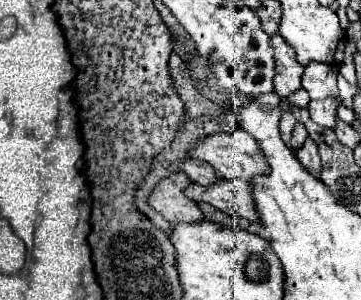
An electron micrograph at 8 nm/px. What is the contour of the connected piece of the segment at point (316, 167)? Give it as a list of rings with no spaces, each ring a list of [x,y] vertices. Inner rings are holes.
[[[306,140],[304,146],[298,150],[298,160],[300,164],[314,176],[314,178],[320,178],[320,170],[322,170],[322,164],[320,164],[320,154],[318,154],[318,148],[314,144],[314,140]]]

